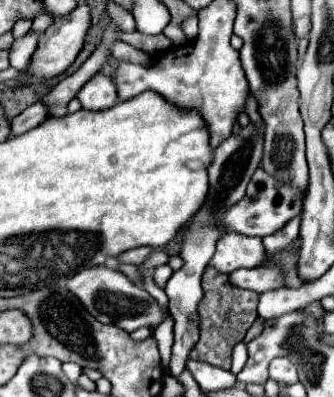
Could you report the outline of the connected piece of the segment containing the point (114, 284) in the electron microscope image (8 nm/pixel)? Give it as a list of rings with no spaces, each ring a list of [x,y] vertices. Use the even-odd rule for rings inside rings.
[[[105,265],[81,269],[69,279],[69,291],[79,297],[79,301],[85,305],[85,309],[101,323],[111,323],[127,333],[143,327],[143,325],[159,325],[163,321],[163,311],[159,309],[157,301],[143,289],[137,287],[127,275],[123,275],[117,269],[109,269]]]

